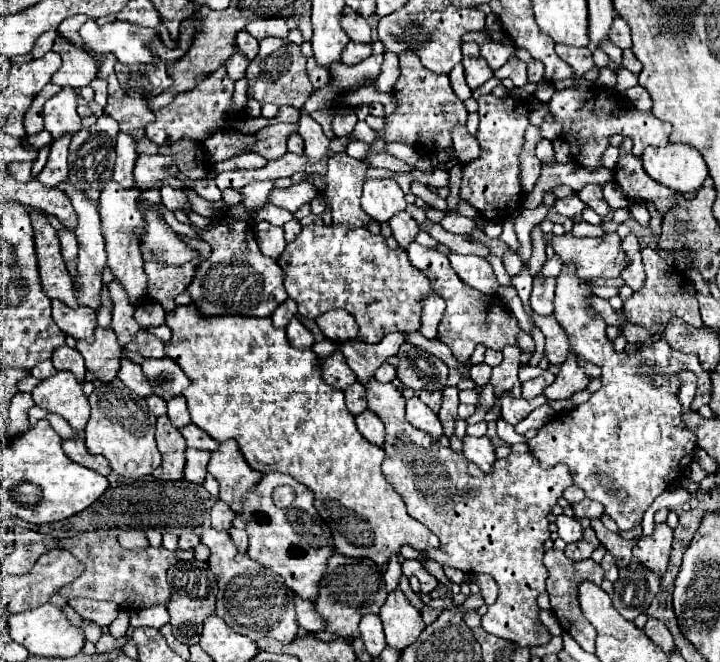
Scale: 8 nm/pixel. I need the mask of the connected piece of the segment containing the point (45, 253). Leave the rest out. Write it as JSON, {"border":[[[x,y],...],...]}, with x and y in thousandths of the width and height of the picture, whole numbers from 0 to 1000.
{"border":[[[56,319],[44,322],[44,343],[47,343],[47,370],[53,388],[53,409],[58,437],[69,452],[81,452],[94,464],[108,464],[106,437],[89,391],[83,385],[83,364],[75,343],[67,337],[64,325]]]}

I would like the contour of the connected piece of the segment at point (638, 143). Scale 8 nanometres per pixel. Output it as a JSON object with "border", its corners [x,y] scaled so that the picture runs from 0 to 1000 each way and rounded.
{"border":[[[822,131],[814,140],[808,140],[803,134],[774,136],[763,153],[761,162],[764,171],[772,177],[772,183],[783,186],[781,210],[792,219],[794,237],[817,255],[828,255],[836,249],[833,237],[836,237],[839,225],[847,219],[844,207],[853,201],[879,207],[881,234],[890,237],[897,222],[922,222],[928,216],[928,207],[933,198],[933,189],[911,180],[906,174],[906,168],[872,165],[864,156],[864,147],[858,140],[853,140],[850,134]]]}

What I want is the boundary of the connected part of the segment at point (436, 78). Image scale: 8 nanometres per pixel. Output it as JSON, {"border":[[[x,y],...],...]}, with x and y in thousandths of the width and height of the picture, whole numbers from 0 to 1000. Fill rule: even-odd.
{"border":[[[561,80],[556,83],[556,116],[544,140],[553,150],[553,162],[544,174],[533,177],[533,195],[522,198],[528,210],[553,213],[594,234],[628,225],[628,198],[639,189],[647,189],[650,168],[631,144],[622,113],[606,113],[586,101],[578,83]]]}

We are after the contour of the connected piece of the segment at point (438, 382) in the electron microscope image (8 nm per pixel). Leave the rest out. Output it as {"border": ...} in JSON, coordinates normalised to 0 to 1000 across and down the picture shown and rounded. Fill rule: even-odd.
{"border":[[[561,518],[553,530],[550,569],[575,591],[603,591],[619,585],[622,554],[594,530]]]}

